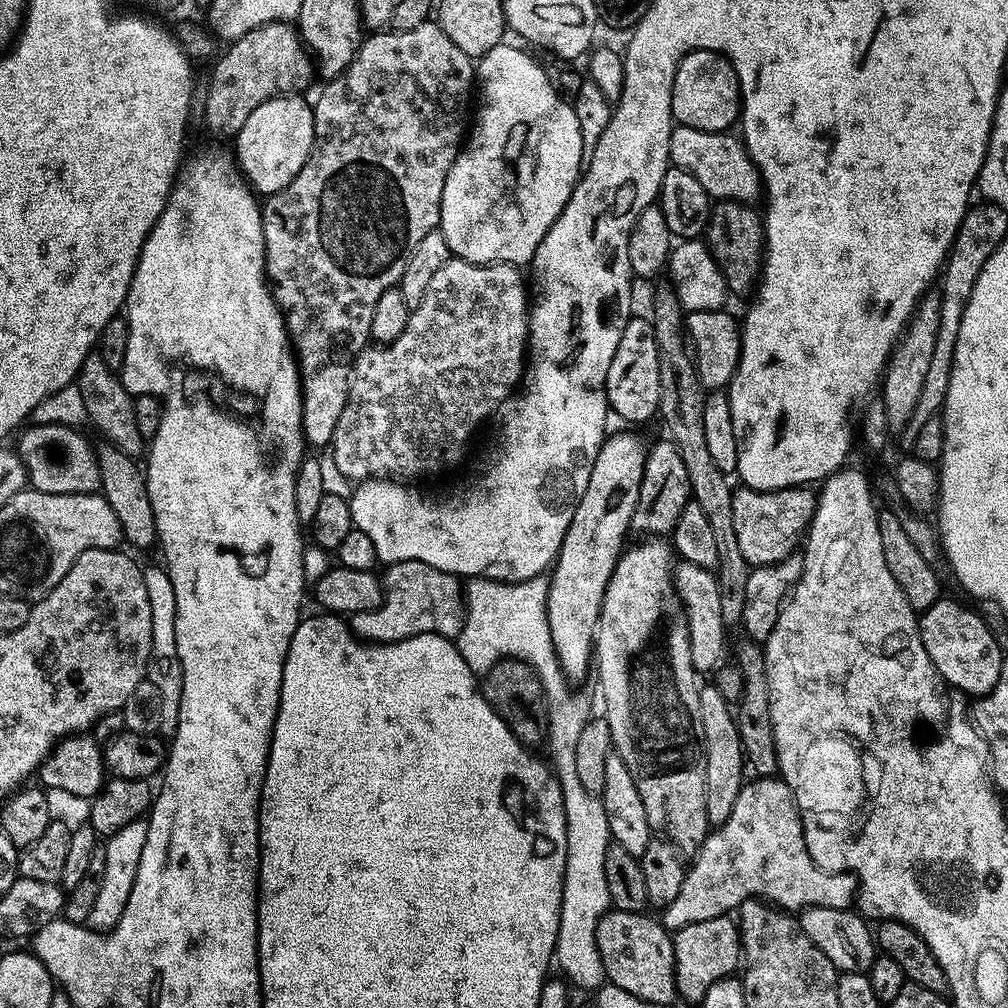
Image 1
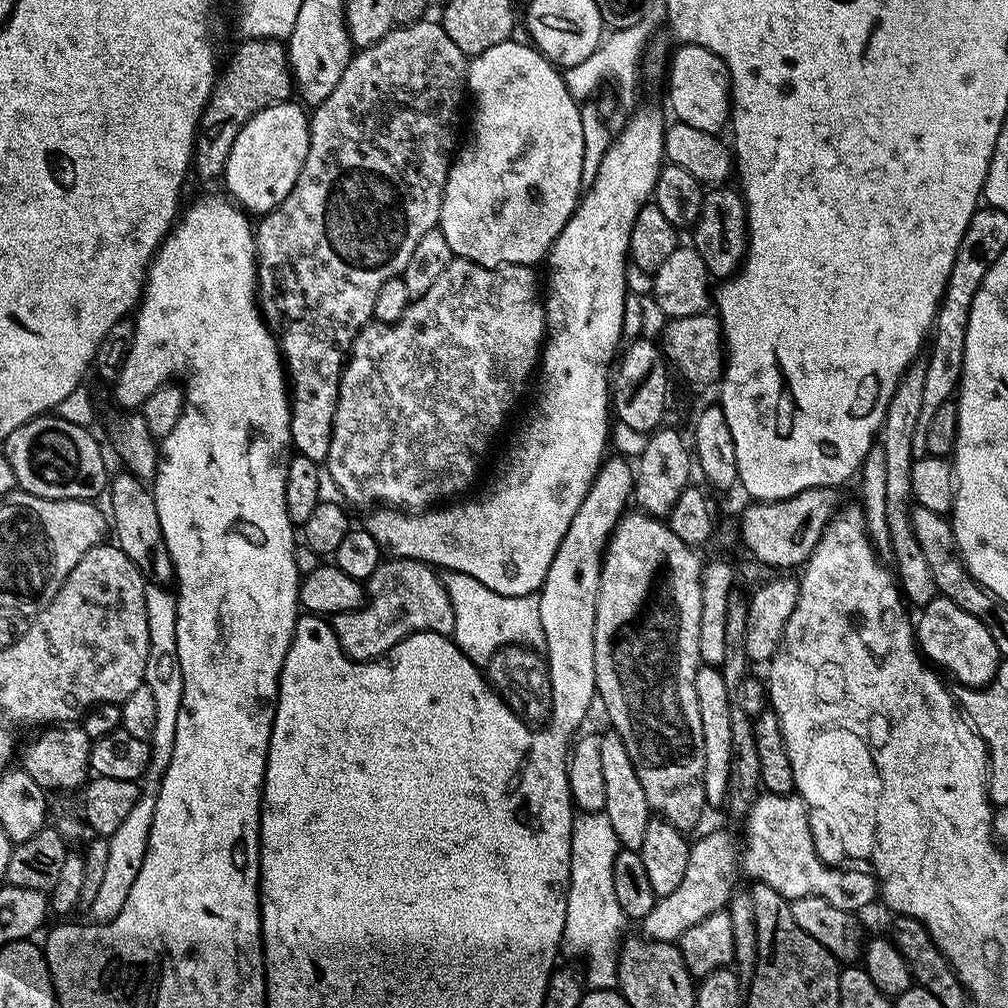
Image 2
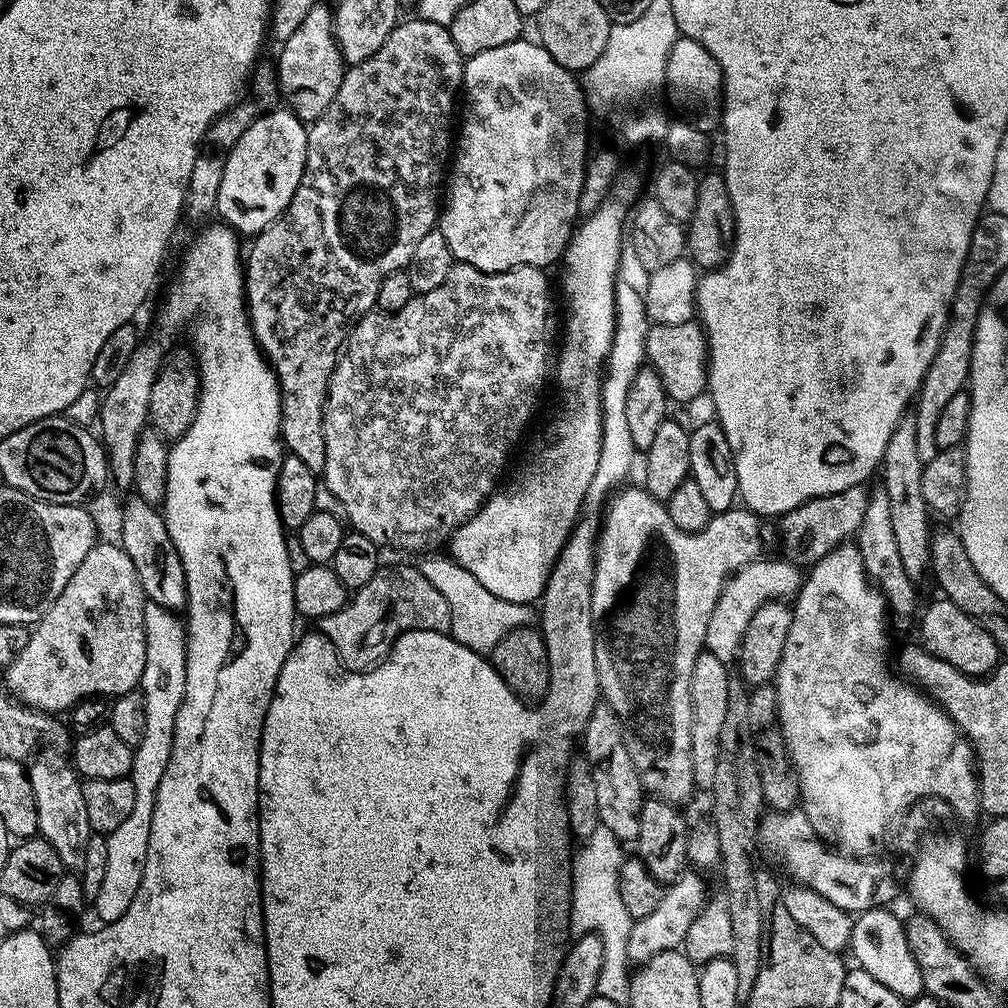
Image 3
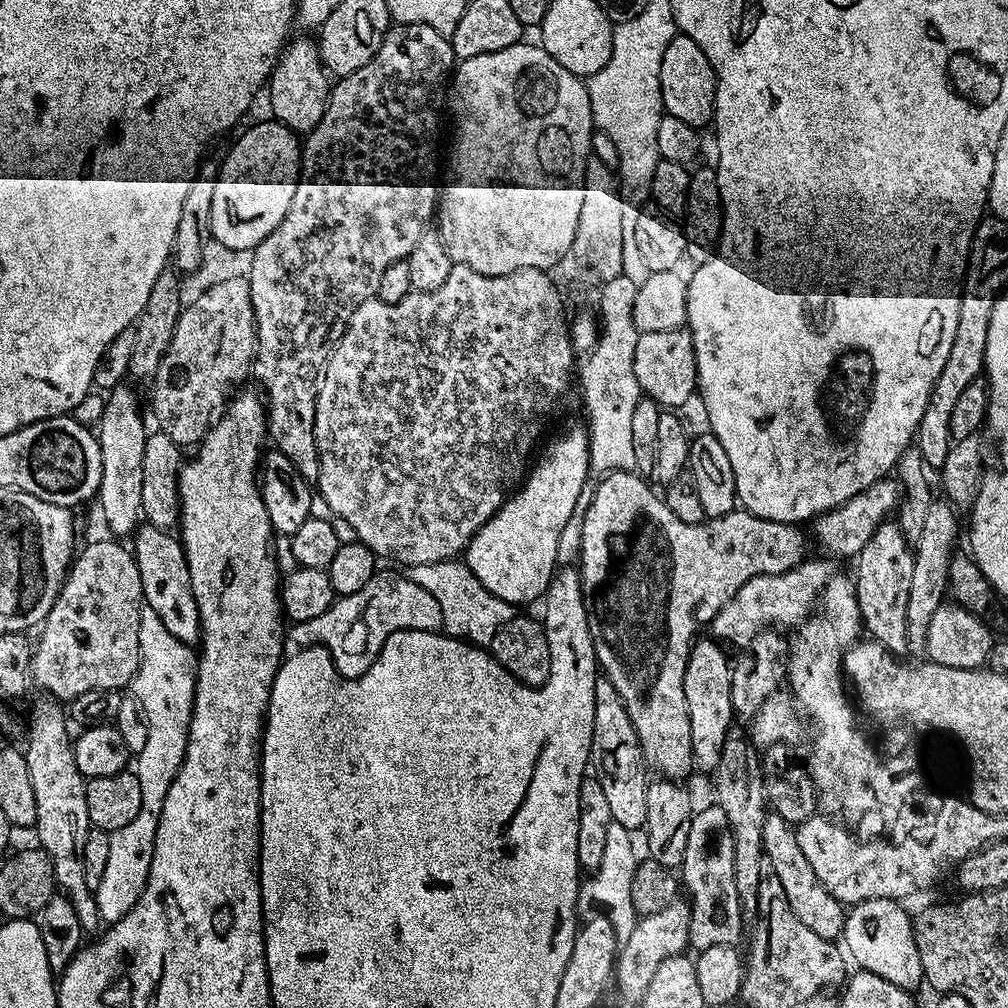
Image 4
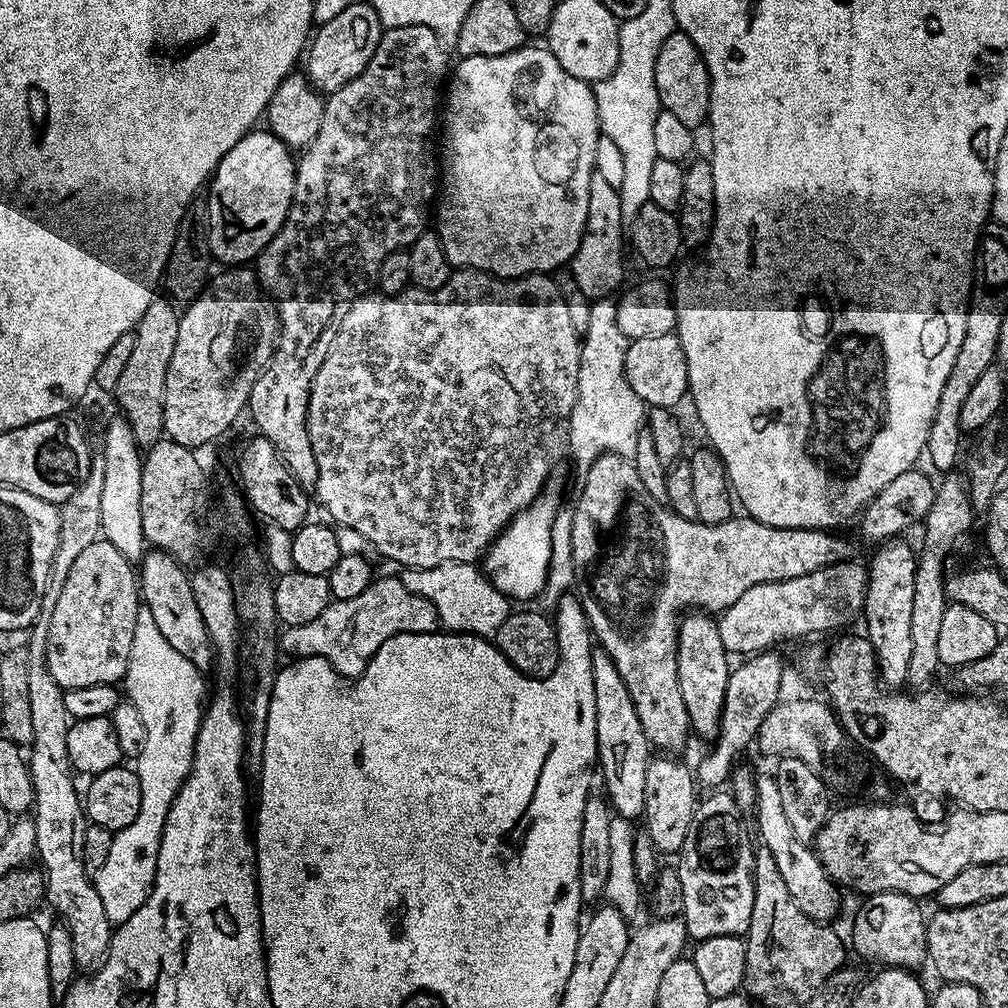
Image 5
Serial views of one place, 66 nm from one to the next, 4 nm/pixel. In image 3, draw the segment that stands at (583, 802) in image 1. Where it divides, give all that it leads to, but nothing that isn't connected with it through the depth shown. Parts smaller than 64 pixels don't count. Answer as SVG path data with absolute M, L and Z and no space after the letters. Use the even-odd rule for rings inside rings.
M426 558L418 564L420 573L429 579L432 586L437 587L442 593L446 604L450 607L450 618L452 619L452 631L450 635L462 646L481 654L491 653L494 646L515 628L527 628L533 623L533 609L527 604L518 602L506 602L506 598L498 598L470 574L462 565L455 560L445 558ZM603 826L596 828L581 844L584 845L580 853L578 848L572 860L572 913L568 923L576 936L595 934L602 938L602 970L598 970L596 995L624 1006L628 1003L624 997L624 983L630 979L628 943L633 922L620 893L620 867L626 859L625 845Z

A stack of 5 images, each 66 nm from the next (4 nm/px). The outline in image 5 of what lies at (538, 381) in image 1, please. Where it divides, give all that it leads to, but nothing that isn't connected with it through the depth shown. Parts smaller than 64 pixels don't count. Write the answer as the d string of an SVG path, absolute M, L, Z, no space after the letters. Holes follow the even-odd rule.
M556 478L549 479L540 497L529 508L523 508L500 535L493 540L482 557L482 571L488 581L495 586L509 601L528 600L531 596L539 597L548 582L550 566L550 526L559 512L562 497L560 484Z

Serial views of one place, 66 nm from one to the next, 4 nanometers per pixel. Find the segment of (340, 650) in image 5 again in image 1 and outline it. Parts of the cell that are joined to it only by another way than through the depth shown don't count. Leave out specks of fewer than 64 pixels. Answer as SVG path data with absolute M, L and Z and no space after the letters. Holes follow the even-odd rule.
M407 560L387 565L383 573L384 600L369 612L360 612L351 617L350 627L359 639L373 644L393 644L395 640L405 640L418 634L438 634L455 638L460 635L465 617L465 593L462 584L451 572L443 572L434 566L426 566L421 560Z

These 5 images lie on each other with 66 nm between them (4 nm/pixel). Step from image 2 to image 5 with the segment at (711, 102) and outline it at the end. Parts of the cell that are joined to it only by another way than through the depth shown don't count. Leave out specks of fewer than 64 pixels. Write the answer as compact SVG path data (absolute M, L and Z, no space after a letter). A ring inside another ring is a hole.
M678 30L674 34L670 34L670 38L666 38L666 42L662 42L662 50L658 50L658 62L654 62L654 86L658 86L661 109L674 114L674 118L679 118L682 126L696 130L699 129L700 123L703 125L707 121L710 106L710 74L706 70L706 62L702 58L698 46L694 46L694 42L685 32Z

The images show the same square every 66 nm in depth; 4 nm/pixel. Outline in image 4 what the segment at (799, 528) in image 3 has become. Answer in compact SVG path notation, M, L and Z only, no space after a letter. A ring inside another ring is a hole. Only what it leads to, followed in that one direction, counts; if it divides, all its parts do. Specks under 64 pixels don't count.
M885 478L874 482L866 490L854 494L854 498L850 498L842 506L829 512L823 512L822 515L811 521L811 539L813 536L817 546L824 551L821 553L827 554L829 557L855 558L862 550L862 546L866 546L866 542L870 540L870 534L874 534L874 530L878 530L878 526L885 523L897 511L901 495L902 489L895 479Z

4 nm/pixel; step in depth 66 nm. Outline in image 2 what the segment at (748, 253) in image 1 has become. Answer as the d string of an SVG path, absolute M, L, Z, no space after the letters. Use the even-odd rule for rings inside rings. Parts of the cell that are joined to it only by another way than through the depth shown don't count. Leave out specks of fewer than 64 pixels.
M712 186L702 198L702 210L691 229L691 247L706 262L709 277L723 282L740 271L745 256L748 255L748 210L744 206L743 195L735 187Z

